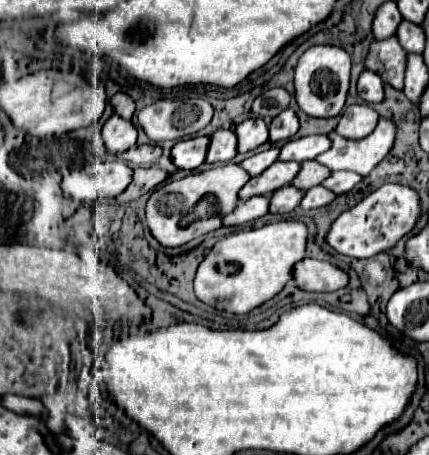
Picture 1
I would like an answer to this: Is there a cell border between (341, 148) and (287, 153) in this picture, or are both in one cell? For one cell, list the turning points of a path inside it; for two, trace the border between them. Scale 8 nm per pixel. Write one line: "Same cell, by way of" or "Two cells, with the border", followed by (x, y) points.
Two cells, with the border (314, 160), (315, 158), (317, 158), (318, 155), (321, 155), (322, 153), (324, 153), (324, 151), (327, 151), (330, 148), (331, 143), (327, 135)

